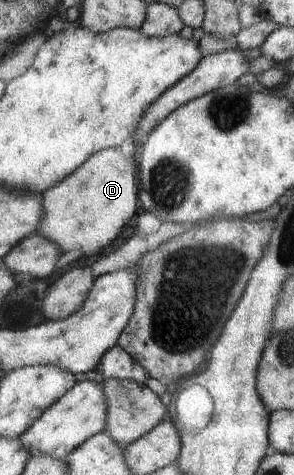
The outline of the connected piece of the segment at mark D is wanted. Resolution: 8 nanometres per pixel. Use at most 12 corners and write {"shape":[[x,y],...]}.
{"shape":[[102,150],[42,194],[36,232],[93,256],[137,210],[135,158]]}

